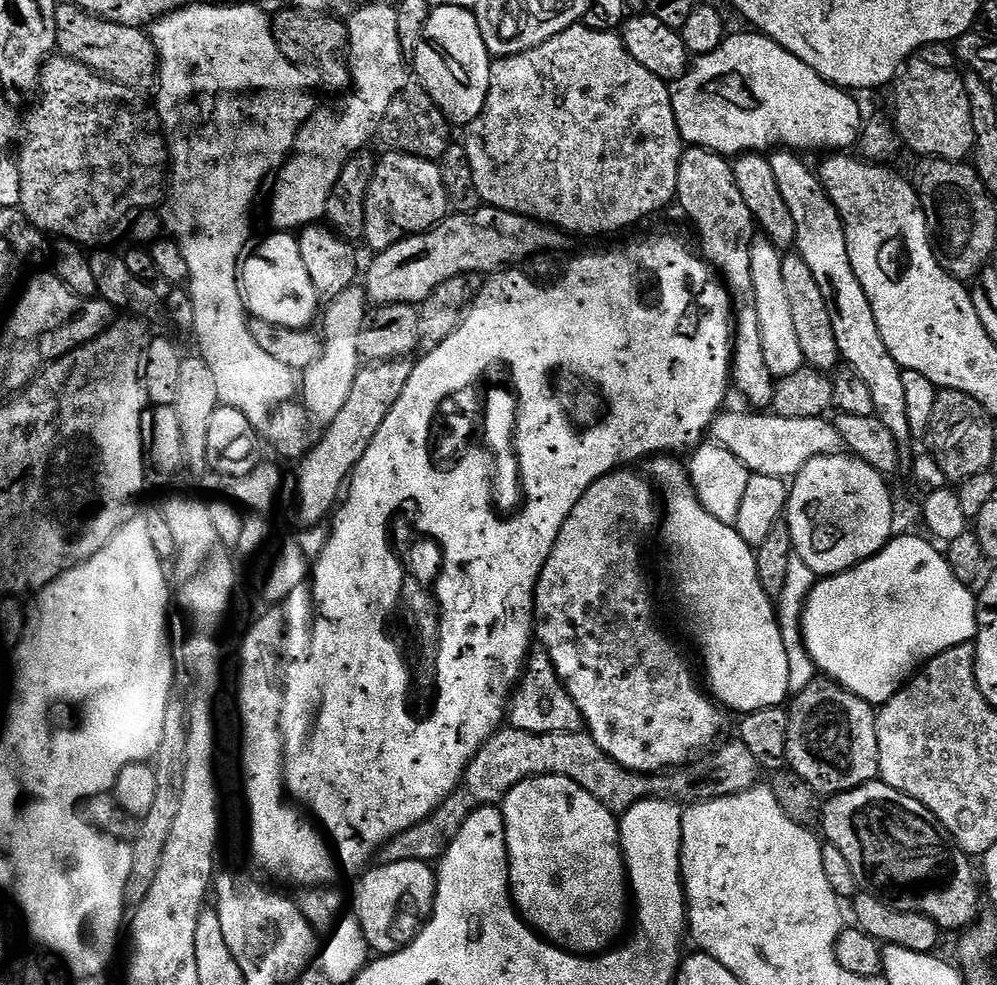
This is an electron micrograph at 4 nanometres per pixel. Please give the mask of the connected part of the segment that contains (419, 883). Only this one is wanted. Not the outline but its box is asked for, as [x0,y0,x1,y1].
[354,860,436,956]

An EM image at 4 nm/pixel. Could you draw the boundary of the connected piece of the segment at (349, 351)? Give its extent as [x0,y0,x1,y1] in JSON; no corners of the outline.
[298,286,366,426]

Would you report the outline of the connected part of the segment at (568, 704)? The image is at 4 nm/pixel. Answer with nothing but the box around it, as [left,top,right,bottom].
[511,650,585,734]

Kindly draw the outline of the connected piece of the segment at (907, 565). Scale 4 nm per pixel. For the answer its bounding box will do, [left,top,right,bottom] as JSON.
[810,536,978,706]

